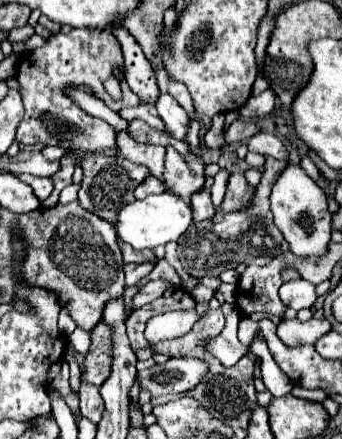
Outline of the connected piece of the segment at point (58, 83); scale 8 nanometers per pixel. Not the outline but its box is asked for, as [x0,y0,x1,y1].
[17,29,139,207]

